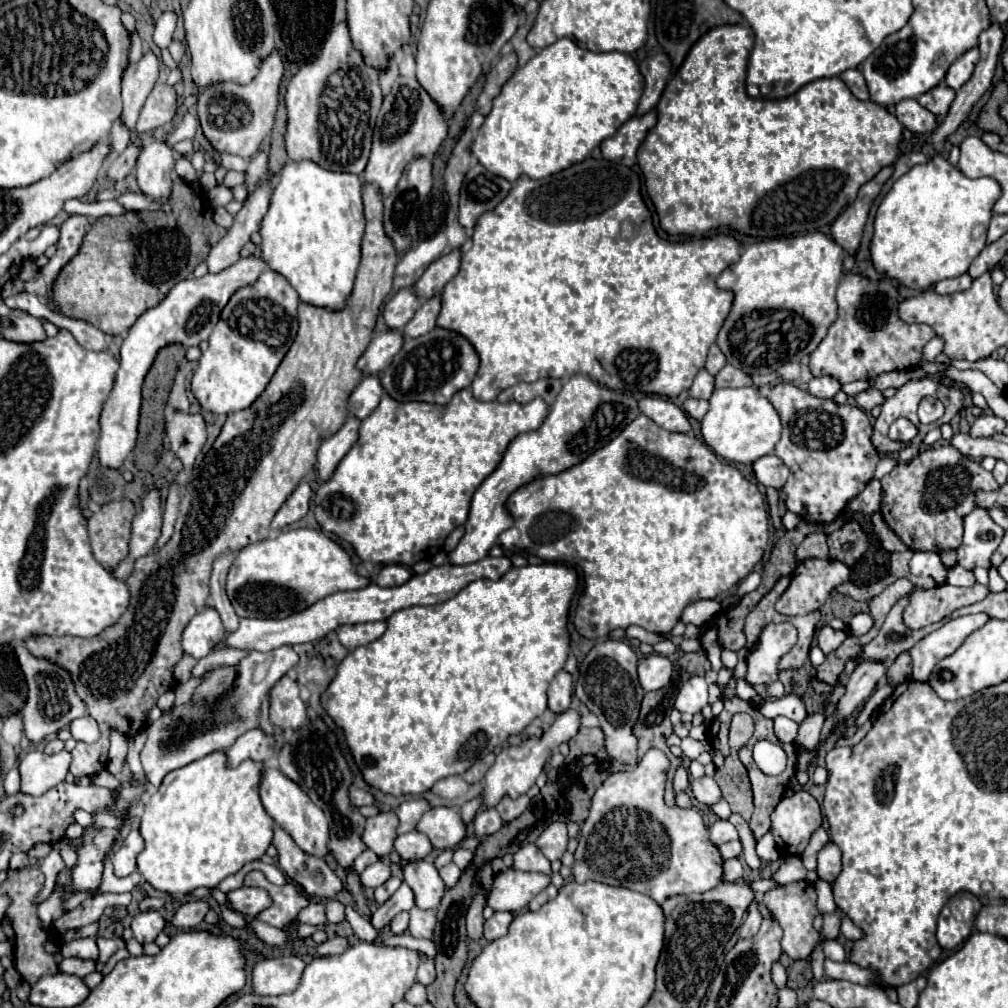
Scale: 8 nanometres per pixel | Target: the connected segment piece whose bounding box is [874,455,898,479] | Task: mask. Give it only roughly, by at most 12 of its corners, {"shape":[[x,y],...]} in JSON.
{"shape":[[884,455],[876,467],[874,477],[882,479],[898,465],[890,455]]}

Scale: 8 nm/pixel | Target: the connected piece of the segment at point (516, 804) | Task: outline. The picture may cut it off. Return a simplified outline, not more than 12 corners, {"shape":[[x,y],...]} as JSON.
{"shape":[[528,795],[504,797],[496,805],[502,821],[520,817],[530,803]]}

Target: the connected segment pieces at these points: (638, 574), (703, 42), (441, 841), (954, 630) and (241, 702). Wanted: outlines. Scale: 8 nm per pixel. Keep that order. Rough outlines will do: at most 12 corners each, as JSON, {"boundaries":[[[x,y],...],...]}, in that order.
{"boundaries":[[[638,415],[514,491],[574,627],[668,635],[768,545],[764,497]],[[702,35],[638,149],[670,235],[828,231],[904,125]],[[432,807],[418,823],[434,849],[454,849],[466,825],[452,807]],[[988,615],[948,621],[908,651],[912,679],[926,681],[934,665],[952,655]],[[288,645],[250,651],[220,703],[184,703],[152,721],[148,783],[244,731],[272,733],[268,693],[296,663]]]}

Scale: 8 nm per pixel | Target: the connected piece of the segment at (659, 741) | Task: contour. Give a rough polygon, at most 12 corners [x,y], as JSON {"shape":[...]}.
{"shape":[[670,687],[644,695],[634,735],[638,757],[650,747],[670,751],[664,733],[674,707]]}

